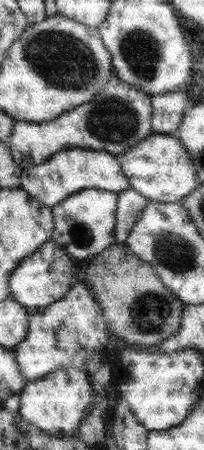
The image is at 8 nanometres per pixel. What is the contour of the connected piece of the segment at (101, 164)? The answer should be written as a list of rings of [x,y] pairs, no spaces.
[[[65,149],[52,154],[45,162],[22,169],[19,188],[37,197],[47,206],[55,206],[67,196],[83,189],[107,190],[120,193],[130,188],[120,158],[104,150]]]

